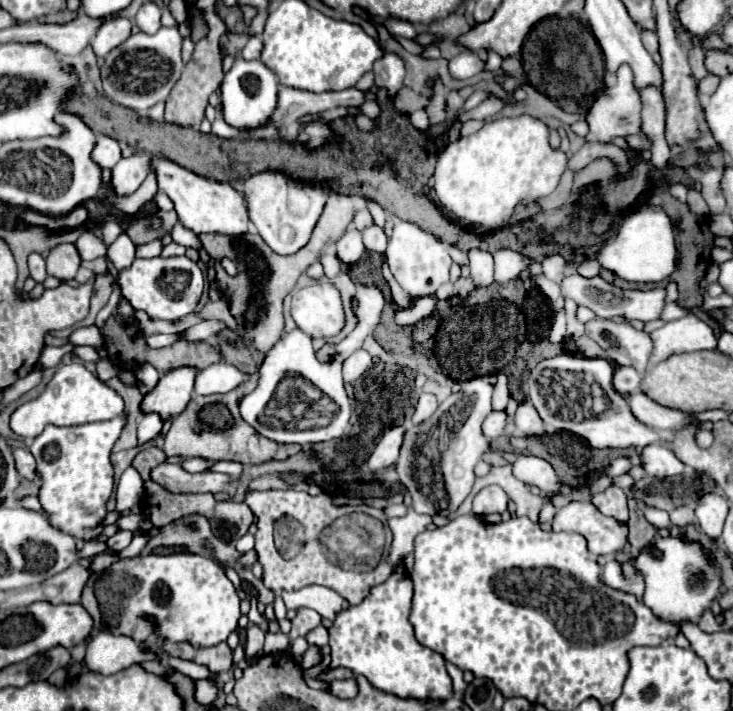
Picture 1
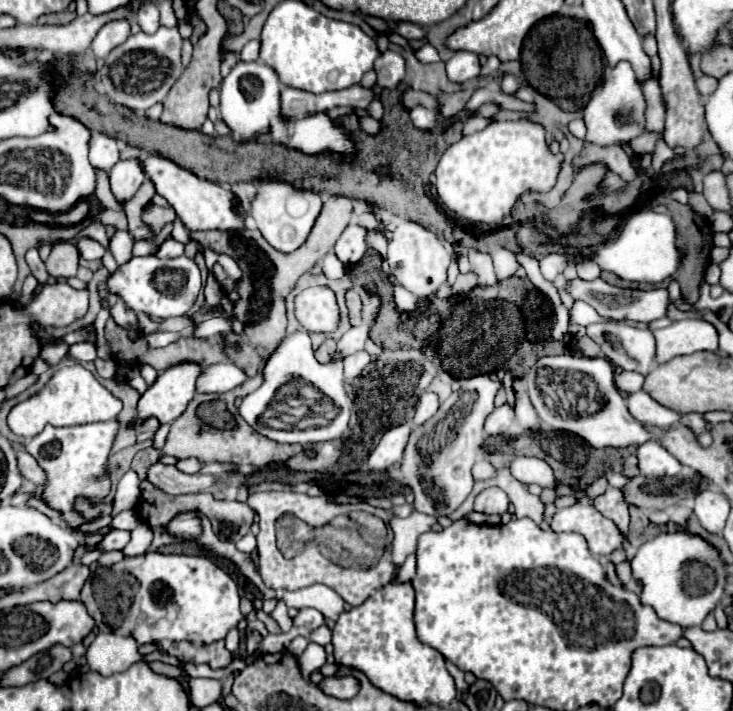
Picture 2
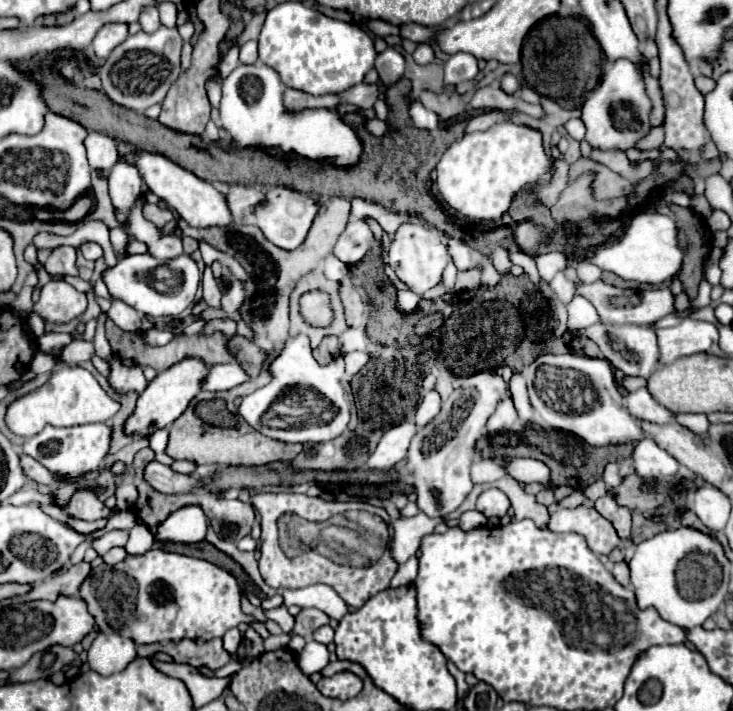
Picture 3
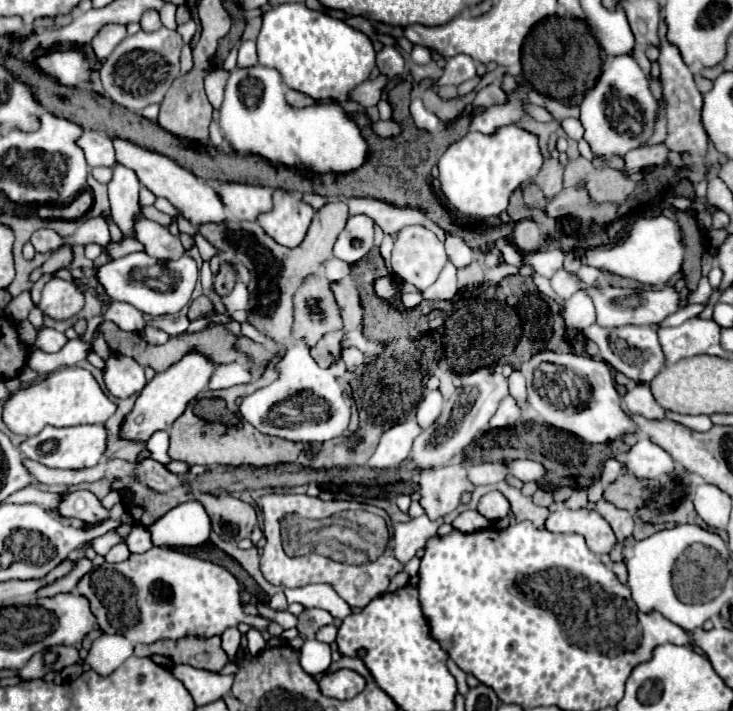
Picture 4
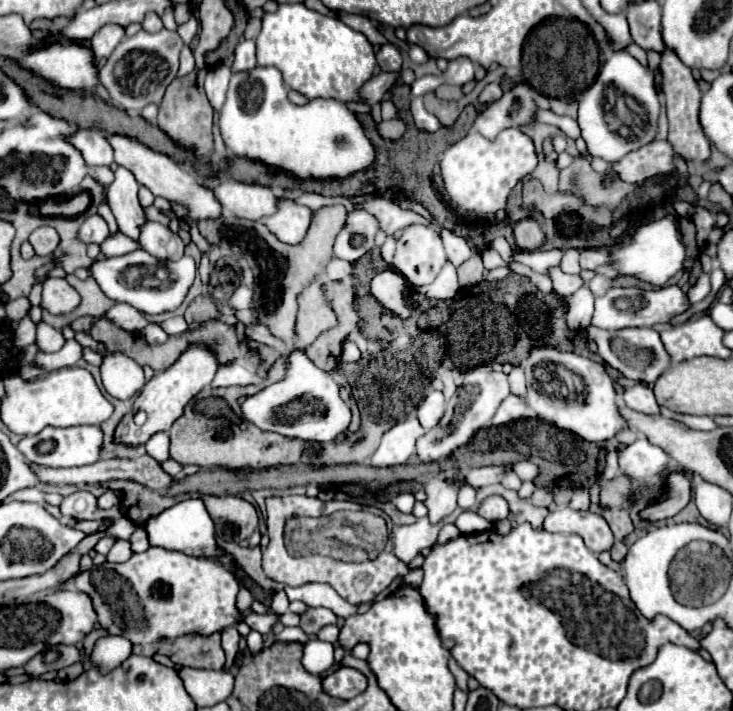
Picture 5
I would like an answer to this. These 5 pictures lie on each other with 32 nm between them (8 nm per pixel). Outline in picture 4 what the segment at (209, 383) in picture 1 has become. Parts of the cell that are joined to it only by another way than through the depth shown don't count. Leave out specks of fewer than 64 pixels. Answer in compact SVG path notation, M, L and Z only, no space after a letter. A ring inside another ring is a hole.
M230 362L230 364L214 366L208 388L210 390L224 390L224 388L232 388L232 386L246 384L246 382L252 382L252 380L254 378L252 378L250 370L242 362Z

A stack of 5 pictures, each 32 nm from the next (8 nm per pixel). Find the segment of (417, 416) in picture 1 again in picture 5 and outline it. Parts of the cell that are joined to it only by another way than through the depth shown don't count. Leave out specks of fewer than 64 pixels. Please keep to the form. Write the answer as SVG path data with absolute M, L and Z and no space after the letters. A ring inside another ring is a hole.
M428 392L422 404L418 406L418 420L424 428L432 428L438 424L444 414L444 396L442 392Z

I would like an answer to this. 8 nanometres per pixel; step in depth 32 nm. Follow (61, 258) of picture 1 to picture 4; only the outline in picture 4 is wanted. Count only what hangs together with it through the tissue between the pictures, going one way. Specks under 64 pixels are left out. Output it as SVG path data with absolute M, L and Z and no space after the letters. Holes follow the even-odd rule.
M62 246L62 248L54 250L54 252L48 256L48 260L46 260L46 264L44 264L42 268L44 268L46 274L54 274L54 272L58 272L58 270L68 270L70 264L72 264L72 258L74 258L74 256L72 256L72 248Z

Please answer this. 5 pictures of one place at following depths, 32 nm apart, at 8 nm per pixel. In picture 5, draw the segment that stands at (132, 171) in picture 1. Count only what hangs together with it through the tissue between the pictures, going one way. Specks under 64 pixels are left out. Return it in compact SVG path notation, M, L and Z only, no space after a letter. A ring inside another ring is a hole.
M124 166L114 170L114 182L108 186L108 204L122 234L138 240L140 226L146 222L144 210L138 202L138 188L134 174Z

